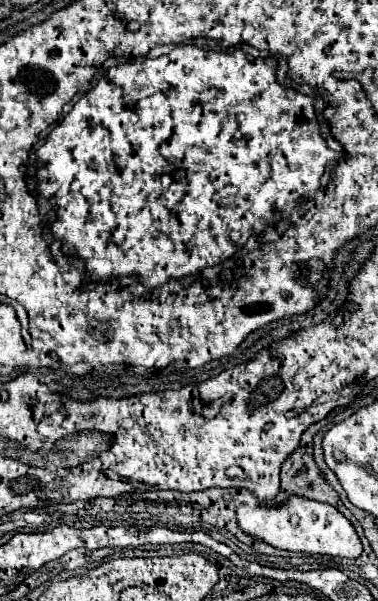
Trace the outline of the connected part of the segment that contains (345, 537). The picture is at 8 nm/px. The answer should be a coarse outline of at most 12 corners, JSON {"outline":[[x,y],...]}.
{"outline":[[290,498],[240,506],[238,524],[282,550],[358,558],[334,506]]}

